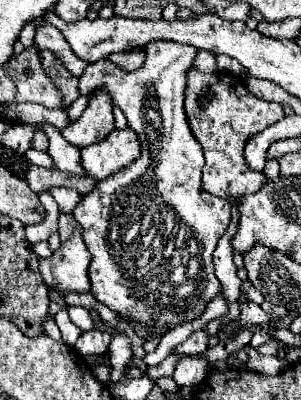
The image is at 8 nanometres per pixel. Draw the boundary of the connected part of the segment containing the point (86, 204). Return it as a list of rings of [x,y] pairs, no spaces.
[[[156,40],[146,46],[146,64],[140,70],[124,72],[106,58],[90,64],[78,84],[80,96],[88,96],[96,86],[104,86],[112,94],[114,104],[128,118],[128,126],[138,134],[142,144],[142,156],[130,164],[130,168],[96,182],[96,188],[80,198],[72,216],[80,224],[82,238],[88,252],[92,254],[88,268],[92,296],[124,318],[134,332],[146,340],[160,330],[170,330],[202,316],[206,306],[220,292],[220,280],[214,274],[212,252],[230,224],[232,204],[204,192],[200,182],[204,154],[202,146],[190,132],[184,114],[186,72],[192,68],[196,52],[198,50],[188,44]]]

